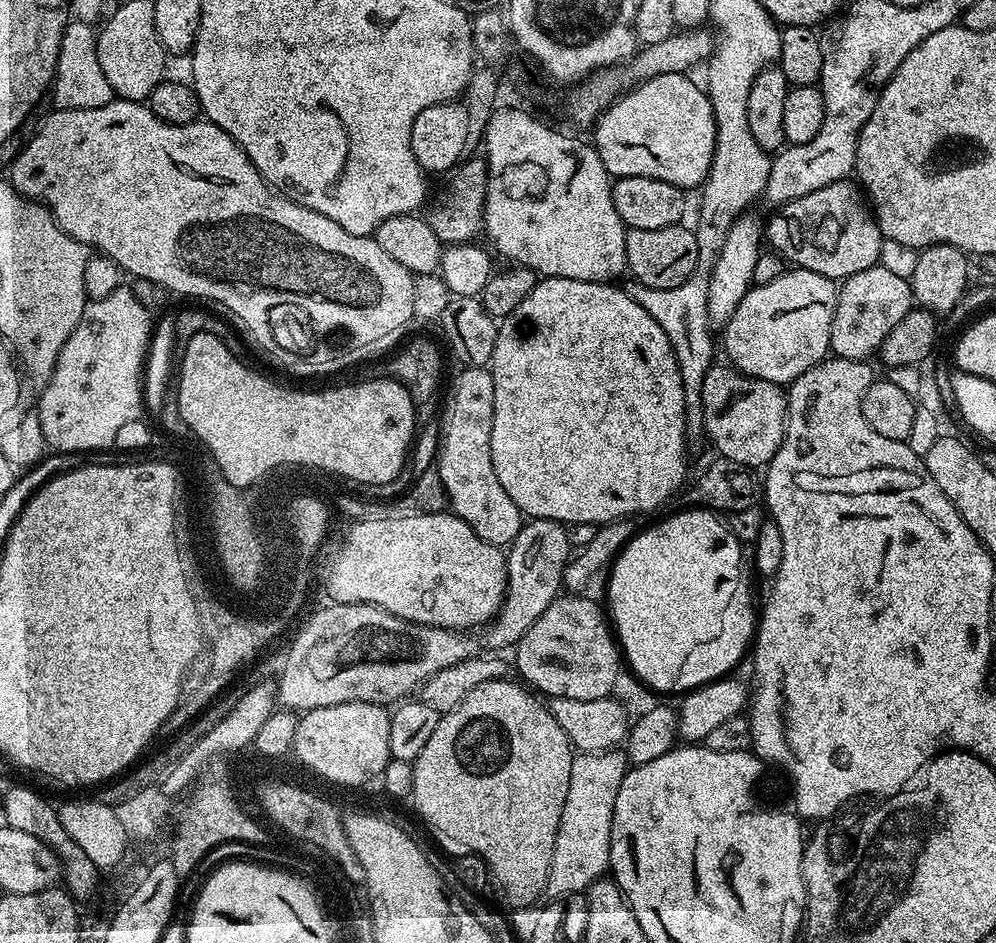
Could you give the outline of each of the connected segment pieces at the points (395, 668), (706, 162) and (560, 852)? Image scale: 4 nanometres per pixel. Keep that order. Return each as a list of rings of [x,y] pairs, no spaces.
[[[529,519],[507,545],[508,585],[504,602],[494,619],[479,628],[457,630],[454,628],[435,628],[425,624],[415,624],[406,618],[398,618],[373,604],[337,604],[328,602],[320,606],[314,618],[306,625],[302,634],[291,637],[288,657],[278,679],[278,700],[285,709],[303,714],[322,706],[338,706],[344,702],[370,702],[385,706],[395,705],[411,697],[438,670],[466,662],[481,654],[496,654],[500,648],[511,649],[542,618],[546,606],[555,602],[561,595],[564,583],[564,568],[570,559],[568,528],[556,520]]]
[[[679,72],[658,74],[658,78],[644,80],[617,96],[616,101],[596,119],[594,147],[609,177],[649,176],[681,190],[699,189],[703,185],[708,178],[716,149],[716,110],[707,91],[701,85],[699,88],[690,77]]]
[[[624,750],[611,752],[586,752],[577,755],[570,766],[570,790],[566,790],[566,806],[562,806],[562,818],[558,826],[558,838],[554,842],[554,854],[550,862],[547,895],[552,898],[587,893],[595,880],[609,871],[610,838],[614,818],[614,798],[618,798],[618,786],[629,770],[628,754]]]

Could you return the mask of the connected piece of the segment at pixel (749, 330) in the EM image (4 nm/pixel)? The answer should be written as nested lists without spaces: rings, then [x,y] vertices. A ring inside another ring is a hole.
[[[798,267],[784,271],[778,278],[774,278],[774,282],[749,288],[746,298],[738,302],[738,310],[734,310],[722,329],[727,363],[744,376],[753,376],[781,386],[791,384],[829,355],[830,326],[834,322],[837,291],[837,281],[822,274],[814,274],[814,270]]]

